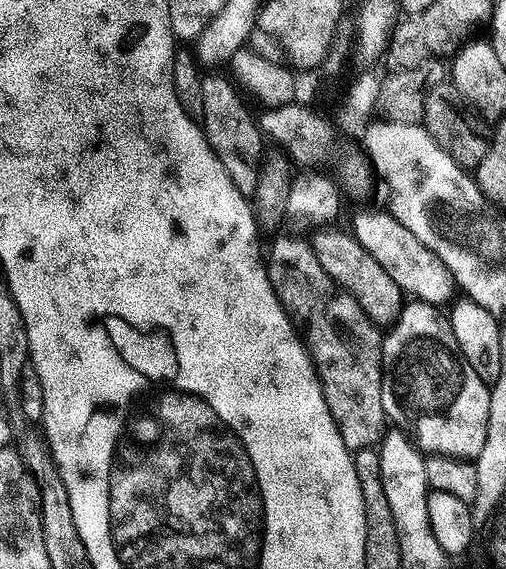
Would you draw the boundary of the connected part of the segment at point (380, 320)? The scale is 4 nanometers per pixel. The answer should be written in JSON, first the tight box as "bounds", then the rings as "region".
{"bounds":[311,228,403,328],"region":[[[317,228],[311,237],[311,245],[315,252],[315,260],[323,264],[323,272],[331,276],[331,280],[338,282],[343,289],[367,312],[367,316],[377,327],[388,328],[396,322],[397,317],[401,314],[403,305],[403,292],[391,276],[387,276],[387,271],[378,264],[375,256],[359,244],[359,240],[354,238],[348,229],[333,230],[337,228]]]}

